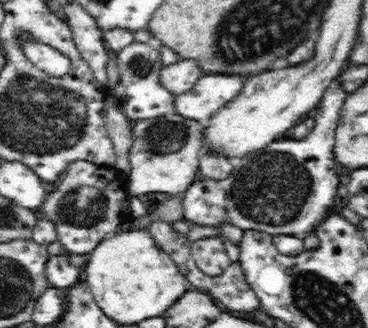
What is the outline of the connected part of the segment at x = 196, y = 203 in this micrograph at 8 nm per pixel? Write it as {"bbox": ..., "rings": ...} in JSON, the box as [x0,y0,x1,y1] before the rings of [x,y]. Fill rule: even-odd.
{"bbox":[180,76,350,239],"rings":[[[336,76],[316,104],[314,127],[304,139],[276,140],[261,151],[232,160],[234,170],[225,181],[204,180],[190,185],[180,194],[184,219],[198,226],[232,224],[243,231],[292,235],[300,239],[315,232],[327,219],[334,199],[343,192],[332,151],[340,112],[350,94],[342,86],[342,76]]]}

